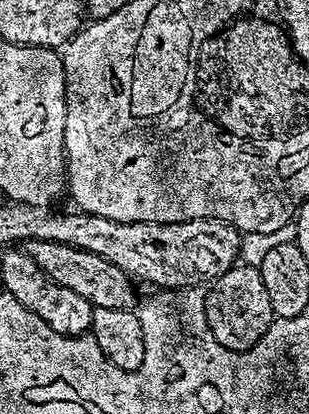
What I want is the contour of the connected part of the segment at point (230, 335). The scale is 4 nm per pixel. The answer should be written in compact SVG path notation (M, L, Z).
M239 264L224 277L217 279L214 288L208 294L207 310L216 340L220 340L220 344L224 344L224 348L229 350L254 349L269 334L276 321L272 296L268 294L261 269Z

